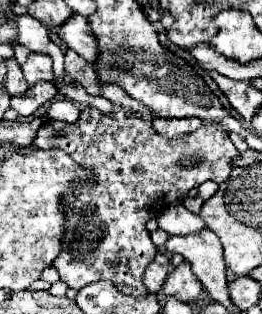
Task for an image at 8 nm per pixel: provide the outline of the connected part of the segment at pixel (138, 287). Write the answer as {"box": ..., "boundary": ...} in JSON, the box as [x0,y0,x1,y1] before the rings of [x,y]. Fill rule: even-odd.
{"box":[29,105,237,297],"boundary":[[[113,105],[109,113],[101,113],[99,109],[87,107],[81,111],[81,117],[77,123],[63,123],[63,121],[45,121],[43,127],[37,131],[35,139],[31,141],[29,149],[53,149],[59,147],[65,153],[69,153],[77,163],[83,167],[89,167],[97,171],[97,195],[77,195],[77,211],[69,215],[69,235],[65,235],[65,251],[53,261],[53,267],[59,271],[61,281],[65,281],[73,289],[81,289],[93,281],[111,281],[121,293],[133,295],[133,297],[145,297],[145,285],[143,285],[143,271],[157,253],[157,247],[153,245],[145,223],[151,217],[157,217],[169,203],[181,203],[187,193],[195,187],[199,187],[205,181],[217,181],[223,183],[229,179],[233,167],[231,159],[237,153],[231,139],[227,137],[227,131],[223,125],[205,123],[201,129],[177,137],[177,139],[165,139],[153,131],[151,121],[141,119],[135,111],[125,109],[123,105]],[[183,155],[201,155],[201,163],[191,169],[181,169],[179,159]]]}

